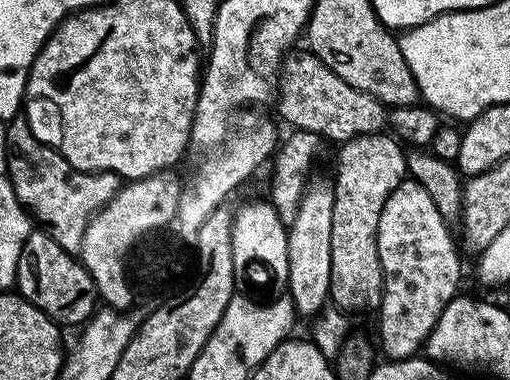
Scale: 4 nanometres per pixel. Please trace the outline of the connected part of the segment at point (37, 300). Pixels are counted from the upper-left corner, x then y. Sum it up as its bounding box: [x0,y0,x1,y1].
[17,231,99,327]

